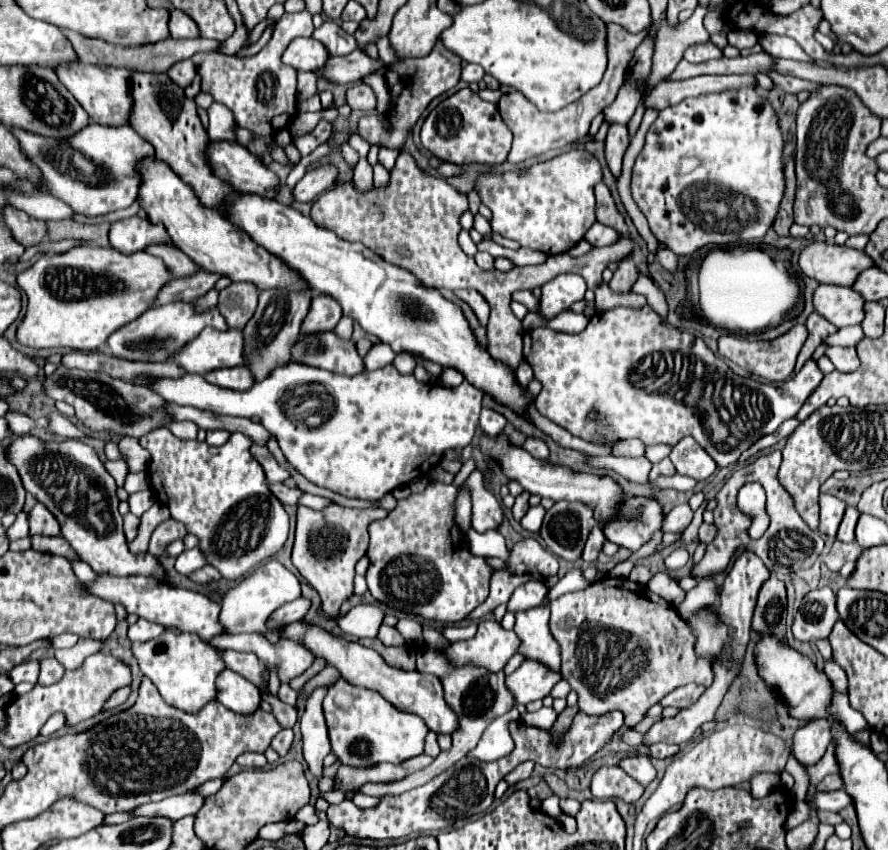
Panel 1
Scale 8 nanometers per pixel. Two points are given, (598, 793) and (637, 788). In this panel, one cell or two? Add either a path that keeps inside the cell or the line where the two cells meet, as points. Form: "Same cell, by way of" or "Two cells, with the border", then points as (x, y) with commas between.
Same cell, by way of (616, 789), (622, 785)

